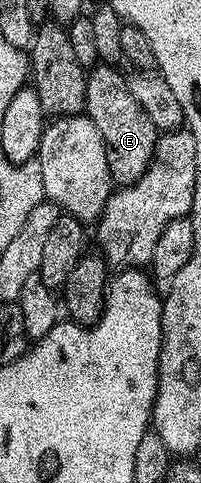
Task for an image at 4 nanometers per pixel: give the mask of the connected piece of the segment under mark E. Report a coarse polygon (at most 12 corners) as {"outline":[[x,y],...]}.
{"outline":[[120,68],[88,70],[84,112],[118,186],[152,163],[159,130]]}

